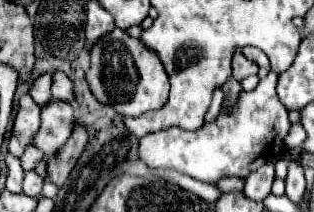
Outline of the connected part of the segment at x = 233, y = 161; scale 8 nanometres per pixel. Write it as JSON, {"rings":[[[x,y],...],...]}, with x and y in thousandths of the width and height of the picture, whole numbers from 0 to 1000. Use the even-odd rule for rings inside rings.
{"rings":[[[857,335],[844,373],[806,429],[768,429],[761,467],[723,514],[717,476],[685,571],[653,580],[627,618],[589,618],[570,599],[475,627],[443,665],[443,750],[481,797],[551,797],[602,825],[627,854],[691,863],[717,835],[787,844],[812,797],[812,759],[863,759],[901,731],[908,646],[927,608],[914,514],[876,439],[882,344]]]}

